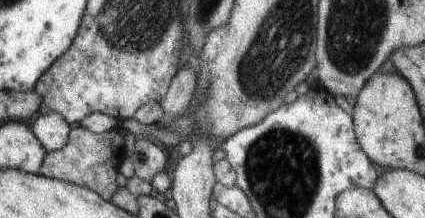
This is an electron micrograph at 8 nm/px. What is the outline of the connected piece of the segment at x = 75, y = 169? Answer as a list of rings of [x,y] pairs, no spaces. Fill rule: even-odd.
[[[81,125],[70,129],[67,141],[61,149],[45,152],[37,174],[92,189],[105,201],[109,200],[118,188],[115,175],[118,174],[118,166],[123,160],[122,130],[119,127],[96,134]]]

